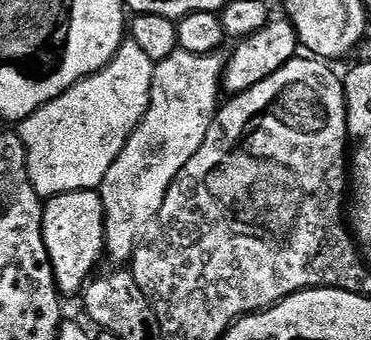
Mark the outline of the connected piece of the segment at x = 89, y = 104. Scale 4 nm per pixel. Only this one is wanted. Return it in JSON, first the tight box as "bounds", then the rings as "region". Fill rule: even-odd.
{"bounds":[17,41,155,201],"region":[[[124,41],[110,65],[102,67],[80,83],[73,84],[64,95],[46,103],[41,109],[37,109],[37,113],[22,120],[17,134],[27,150],[27,172],[40,199],[46,201],[54,195],[93,191],[103,184],[105,173],[109,173],[109,165],[117,161],[121,149],[125,149],[129,137],[149,109],[155,65],[136,43]]]}

